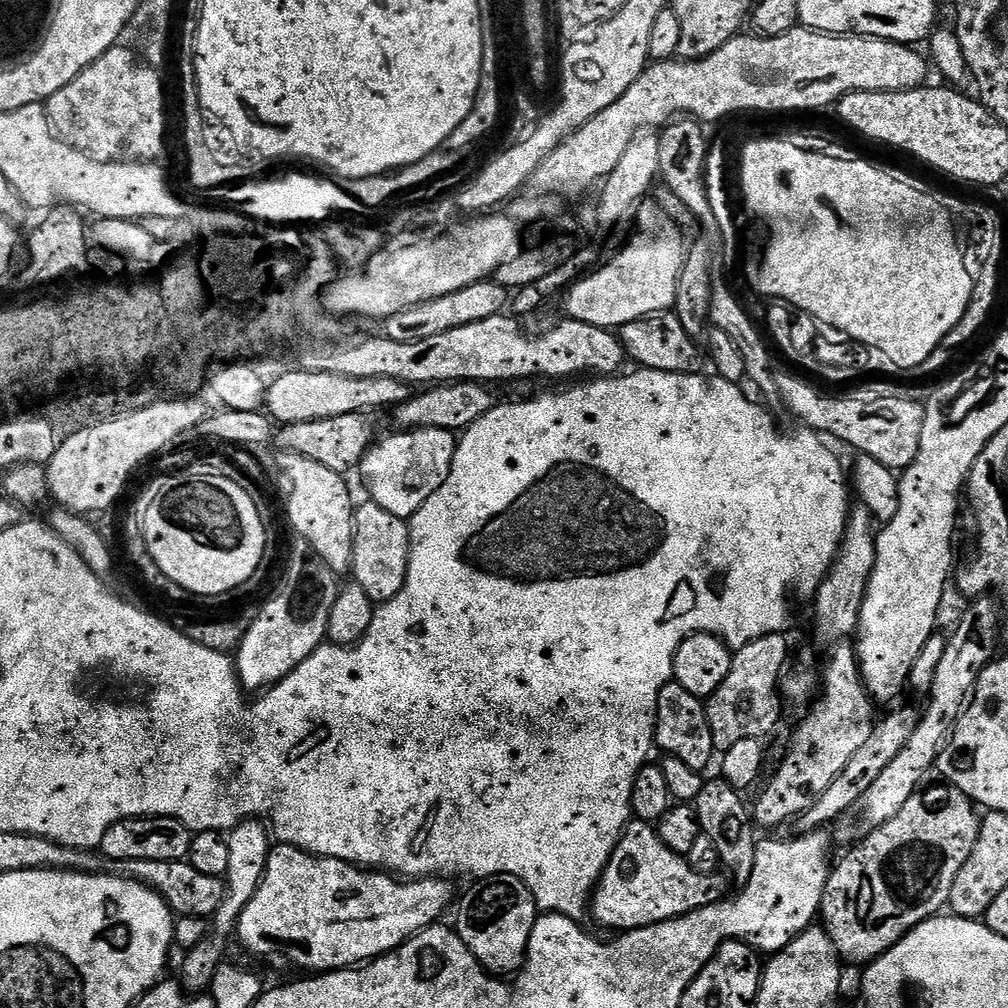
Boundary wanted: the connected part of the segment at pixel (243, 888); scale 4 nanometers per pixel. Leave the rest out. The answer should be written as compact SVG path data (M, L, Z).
M256 818L243 820L241 824L237 824L227 833L227 837L230 859L223 877L226 883L222 906L218 906L218 910L210 917L207 936L183 953L185 955L184 965L180 968L178 980L184 991L190 996L199 996L211 989L214 974L218 974L218 966L222 966L226 962L227 956L224 955L228 952L228 943L231 940L233 943L236 936L236 923L240 920L242 910L246 910L246 906L250 906L250 898L254 898L254 894L258 894L258 886L266 874L268 855L272 853L274 847L269 825Z

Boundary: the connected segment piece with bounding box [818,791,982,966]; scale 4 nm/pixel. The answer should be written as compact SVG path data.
M953 791L951 795L941 808L928 808L923 795L910 797L890 822L865 836L849 856L841 858L837 868L835 865L829 871L818 916L821 921L824 919L822 927L845 961L867 965L883 952L889 952L904 935L917 928L923 920L932 919L947 905L954 878L958 878L958 870L966 866L966 858L970 858L970 850L974 850L974 842L978 842L982 819L977 805L964 793Z

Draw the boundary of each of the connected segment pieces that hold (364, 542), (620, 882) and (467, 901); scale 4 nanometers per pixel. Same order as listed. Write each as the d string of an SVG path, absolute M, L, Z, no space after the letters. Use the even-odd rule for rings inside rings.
M367 502L355 509L354 522L354 554L350 569L351 579L366 594L370 594L372 603L379 606L390 602L402 590L408 573L408 563L412 553L412 534L410 524L405 517L390 514L375 502Z
M633 819L620 836L618 846L592 899L592 916L604 928L616 928L617 933L654 926L658 922L685 916L713 902L725 899L723 875L707 880L683 856L667 848L655 827L644 820Z
M489 876L481 879L460 900L454 930L466 942L474 958L492 974L515 974L524 966L530 934L538 909L532 892L517 876Z

